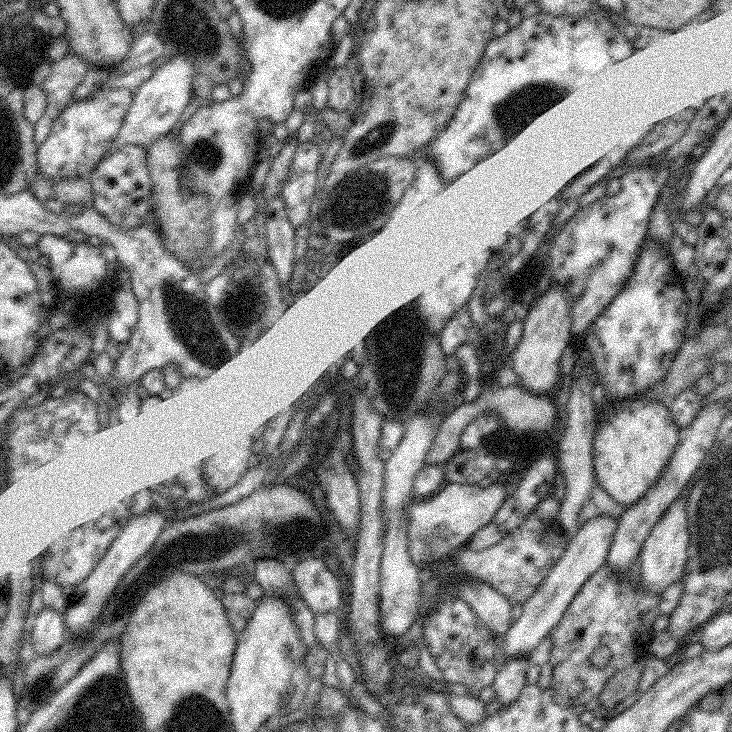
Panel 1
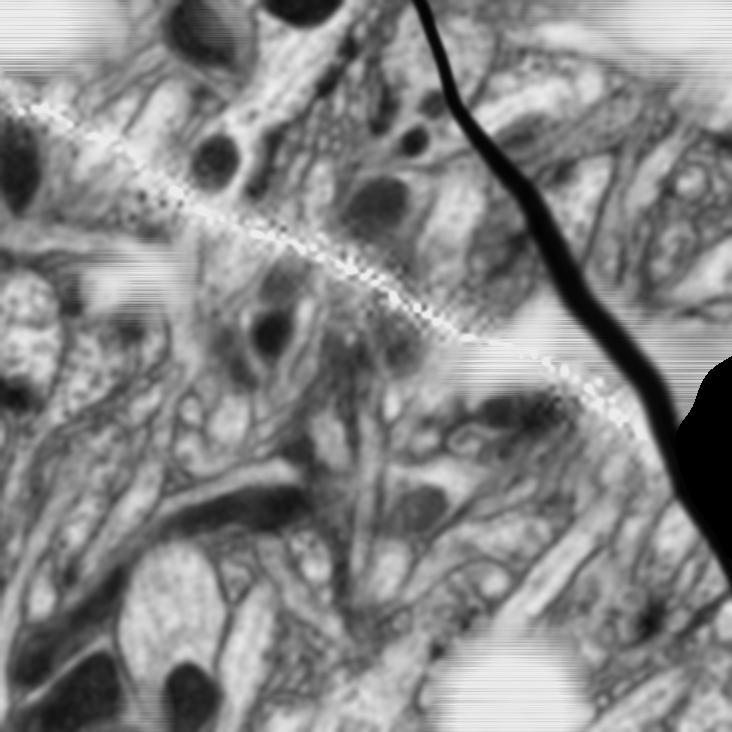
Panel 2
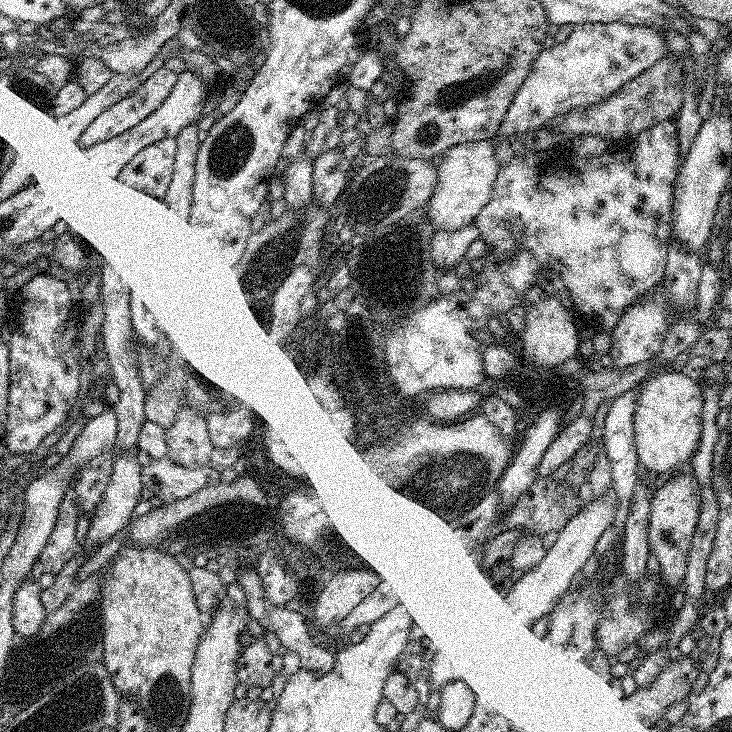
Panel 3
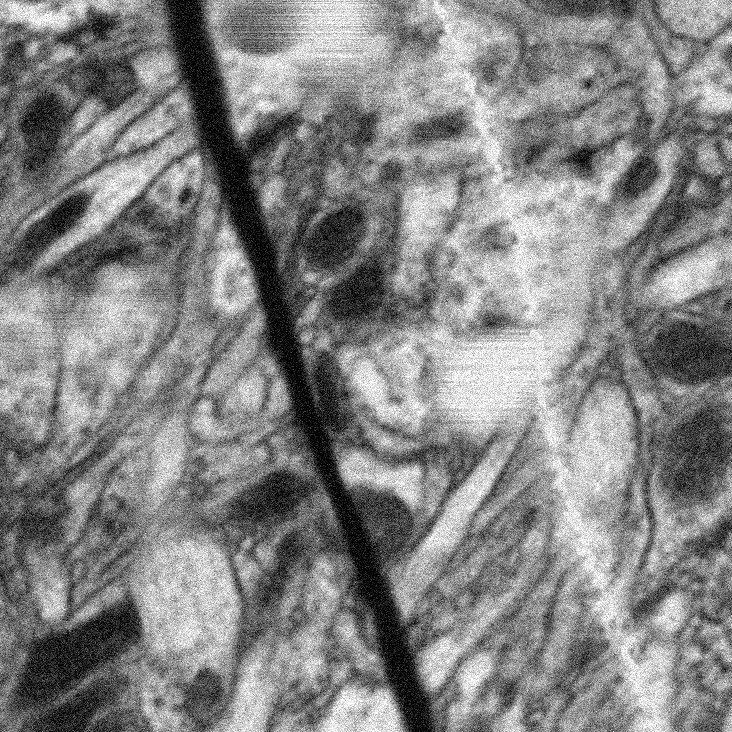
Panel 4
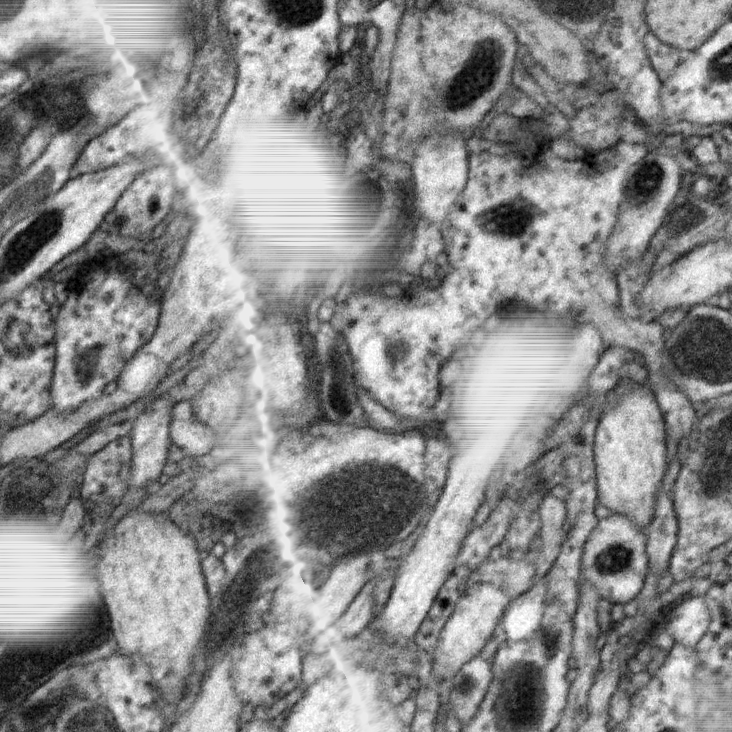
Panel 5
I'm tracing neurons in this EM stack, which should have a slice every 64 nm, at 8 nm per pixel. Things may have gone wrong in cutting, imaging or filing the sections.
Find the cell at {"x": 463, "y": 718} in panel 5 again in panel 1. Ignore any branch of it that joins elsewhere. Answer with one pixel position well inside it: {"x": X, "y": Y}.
{"x": 509, "y": 684}

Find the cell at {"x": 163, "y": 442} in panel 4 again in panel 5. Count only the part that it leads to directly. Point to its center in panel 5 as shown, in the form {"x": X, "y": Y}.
{"x": 151, "y": 432}

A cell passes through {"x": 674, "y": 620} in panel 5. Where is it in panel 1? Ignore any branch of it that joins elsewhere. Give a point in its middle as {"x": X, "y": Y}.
{"x": 722, "y": 632}

